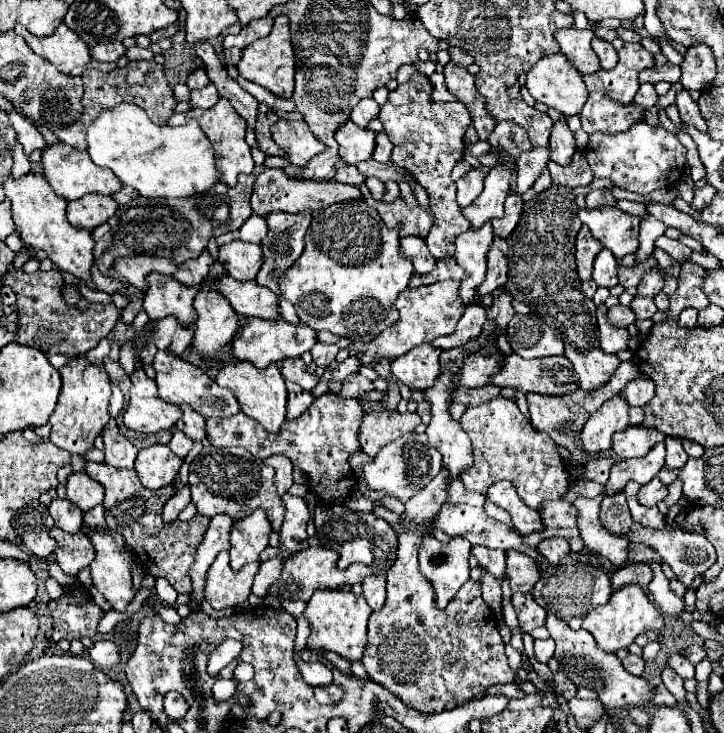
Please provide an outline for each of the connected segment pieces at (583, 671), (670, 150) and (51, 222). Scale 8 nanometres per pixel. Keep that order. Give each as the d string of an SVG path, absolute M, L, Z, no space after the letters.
M547 610L547 620L545 628L555 640L557 648L553 658L559 662L559 670L579 688L585 686L589 690L595 690L599 694L599 700L603 702L605 708L625 708L625 706L643 706L643 702L649 702L653 696L653 684L649 684L641 676L629 674L621 660L615 654L609 654L605 650L599 650L595 646L595 638L587 630L571 630L567 622L559 620L553 612Z
M637 122L623 134L591 134L585 156L595 178L609 178L617 188L637 194L649 194L657 188L673 186L687 166L685 146L677 136L661 126L653 128L647 122Z
M27 174L19 180L15 178L7 178L7 182L3 184L7 198L13 204L13 220L15 226L19 228L21 240L27 246L33 246L37 250L43 250L47 254L47 258L63 272L73 274L75 278L83 280L87 286L93 284L91 280L91 266L93 266L93 246L95 240L91 238L91 232L87 230L75 230L67 216L65 216L65 208L67 208L67 200L59 198L49 182L45 182L43 176L39 174Z

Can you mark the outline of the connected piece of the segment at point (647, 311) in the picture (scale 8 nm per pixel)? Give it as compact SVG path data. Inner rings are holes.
M635 296L631 302L631 308L637 318L651 318L657 312L653 298L647 298L647 296Z

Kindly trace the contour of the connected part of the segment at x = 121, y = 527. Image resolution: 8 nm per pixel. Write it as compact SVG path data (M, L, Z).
M89 462L85 472L101 482L105 486L105 520L107 526L111 530L119 530L119 534L123 534L125 544L135 552L137 558L141 558L143 562L147 562L147 574L151 574L153 578L167 578L169 584L179 592L179 594L189 594L191 592L191 578L189 578L189 566L195 560L195 546L203 540L203 534L209 526L209 520L203 516L195 516L189 522L181 522L181 520L173 520L169 524L165 524L161 520L161 512L165 502L175 496L175 488L173 484L161 488L161 498L153 492L143 488L143 484L139 482L135 470L119 470L113 468L109 464L95 464Z

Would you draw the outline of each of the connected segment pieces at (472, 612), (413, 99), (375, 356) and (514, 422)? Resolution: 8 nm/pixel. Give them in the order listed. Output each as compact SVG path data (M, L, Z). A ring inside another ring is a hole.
M441 470L405 504L403 518L407 524L399 534L397 560L387 570L387 600L379 612L369 616L367 648L361 660L373 682L425 714L437 714L449 702L463 704L483 696L489 686L507 684L515 678L507 664L495 616L481 598L479 582L468 580L447 607L439 610L431 582L419 570L417 554L429 526L447 500L447 486L447 470Z
M415 72L409 82L399 84L393 92L389 92L387 102L381 106L379 120L393 142L391 162L407 168L415 180L427 190L431 198L431 214L435 224L427 234L425 242L435 260L449 258L455 254L455 238L471 228L471 224L463 218L457 198L455 198L455 182L451 182L453 166L463 158L463 136L471 124L469 110L460 101L433 102L431 100L433 86L429 78Z
M445 280L445 282L435 282L435 284L429 284L429 286L403 290L403 294L395 302L395 306L399 310L399 316L401 316L399 322L395 326L387 328L385 332L381 332L373 342L369 342L365 346L365 350L351 352L351 356L361 356L363 366L375 366L375 362L379 362L381 358L403 356L419 344L433 342L439 336L451 334L455 330L459 318L465 312L465 304L461 302L461 298L457 294L457 288L459 288L457 282Z
M497 396L485 404L479 406L469 406L461 420L459 420L461 428L467 432L469 440L473 442L473 458L475 464L471 470L467 470L461 478L465 490L471 492L481 492L487 494L487 488L499 480L509 480L517 494L521 496L521 500L529 506L529 508L539 508L539 502L545 502L547 498L561 498L567 490L569 490L569 474L563 466L561 456L557 454L557 446L539 430L533 430L533 426L525 420L525 416L521 414L521 410L517 408L517 404L513 400L507 400L503 396Z

